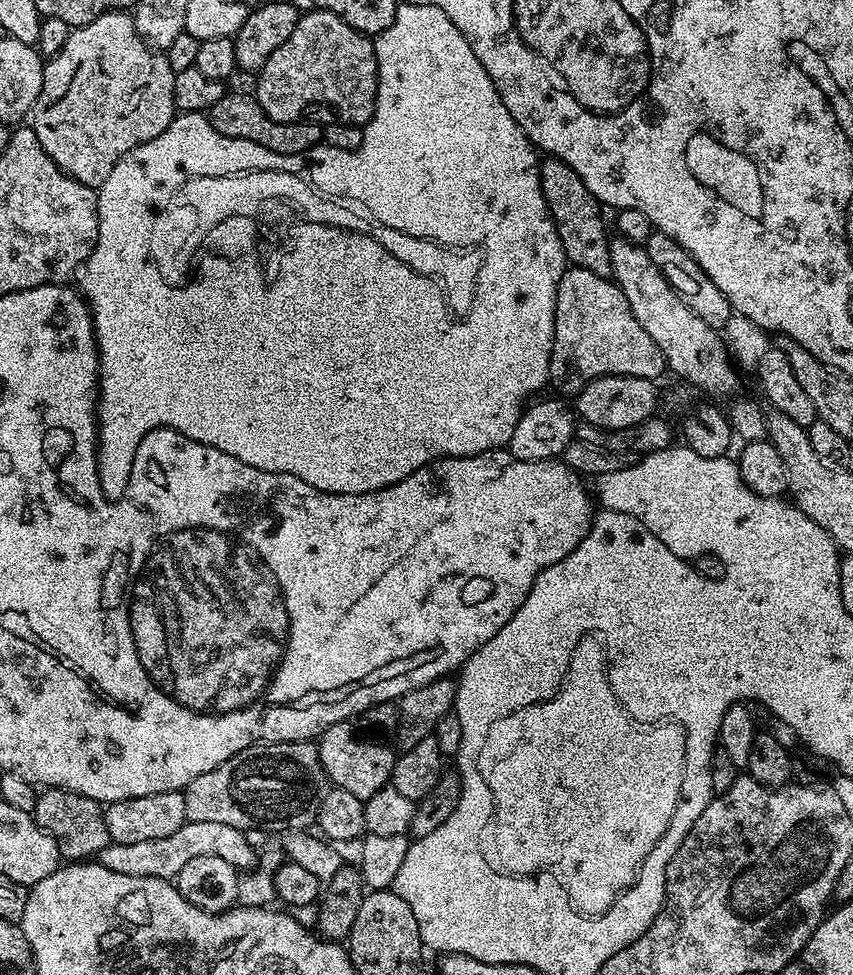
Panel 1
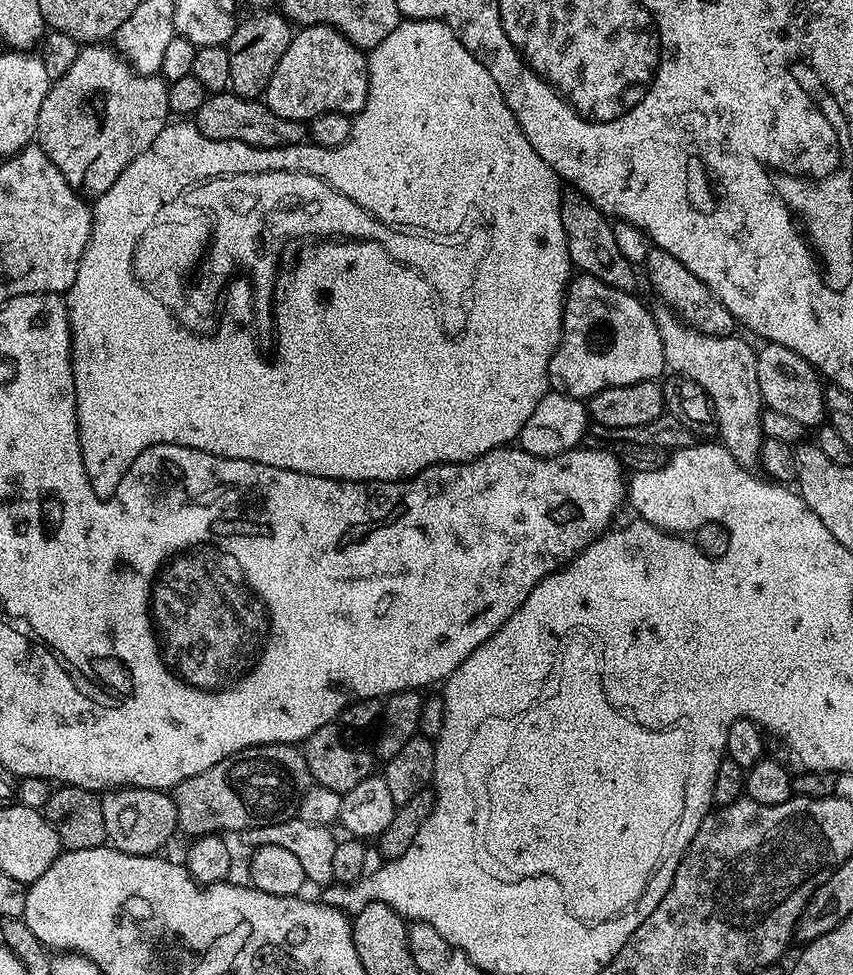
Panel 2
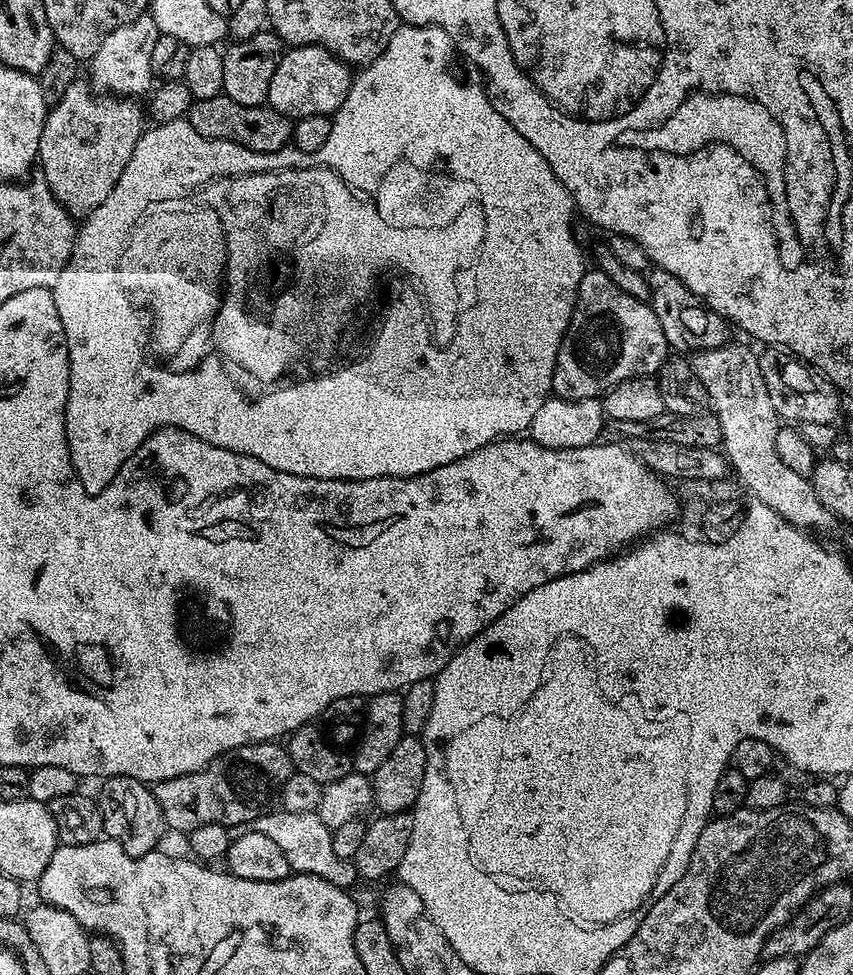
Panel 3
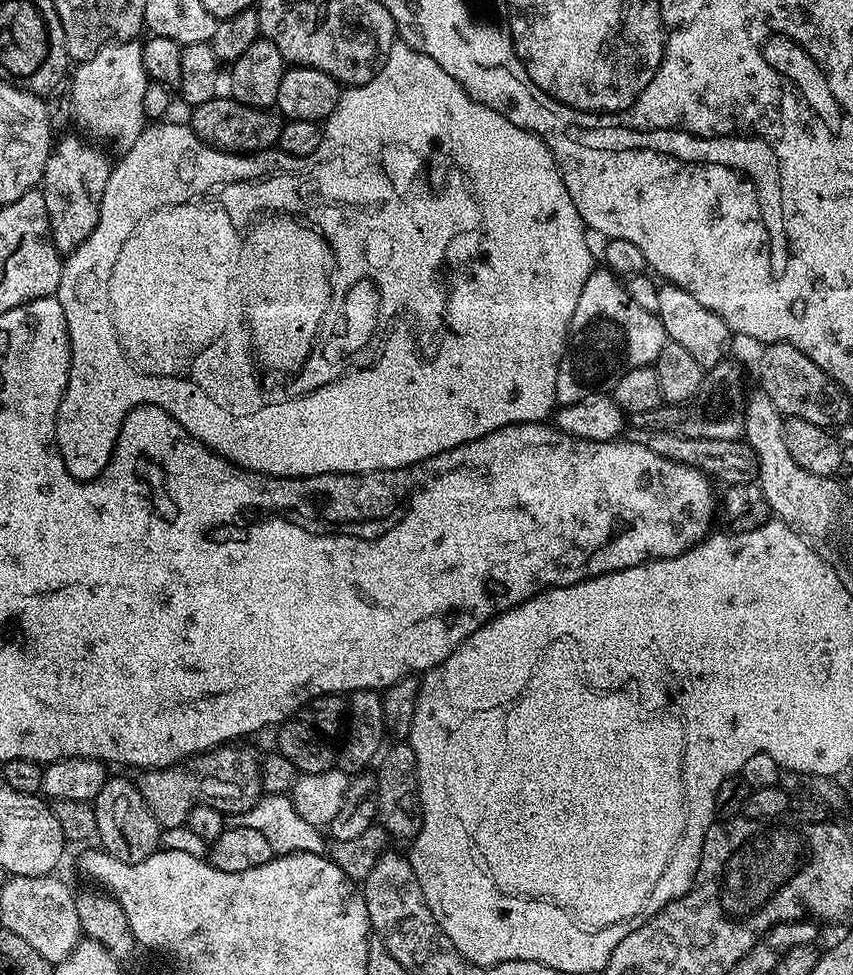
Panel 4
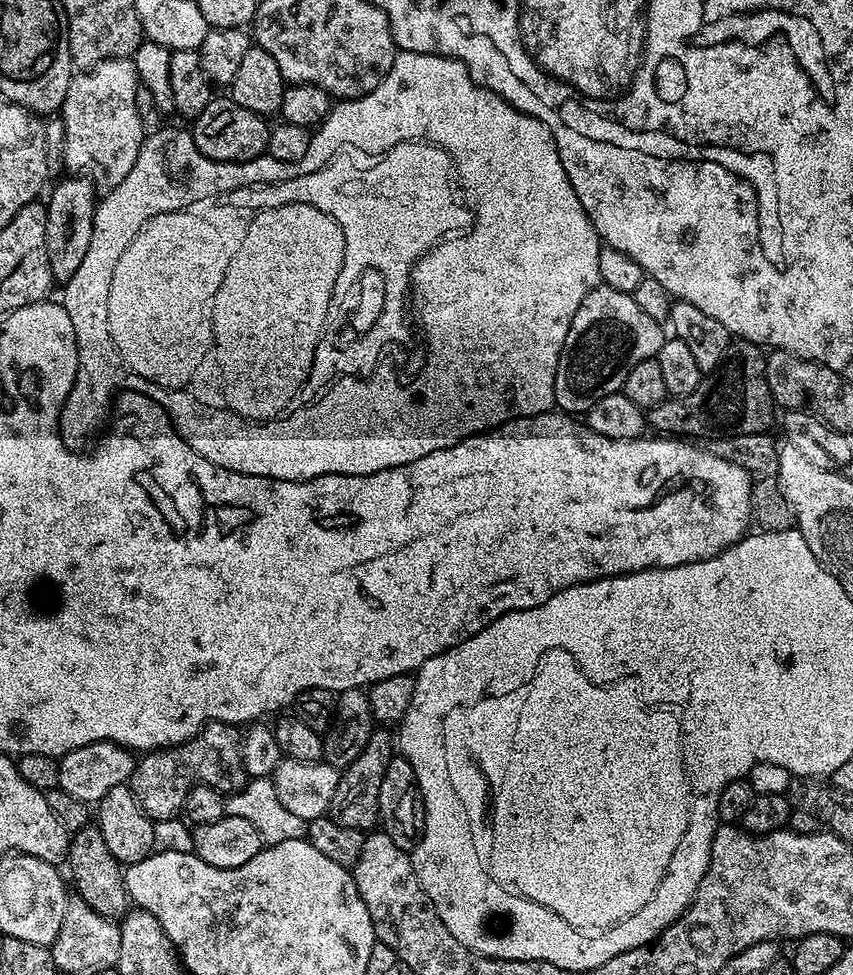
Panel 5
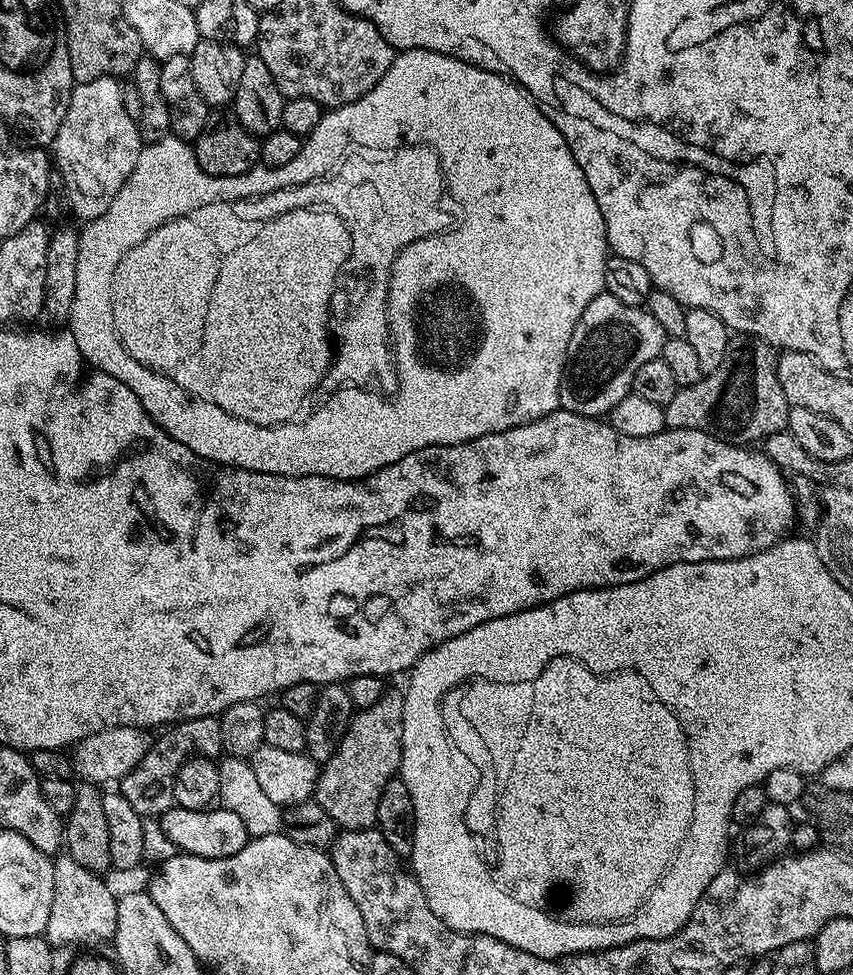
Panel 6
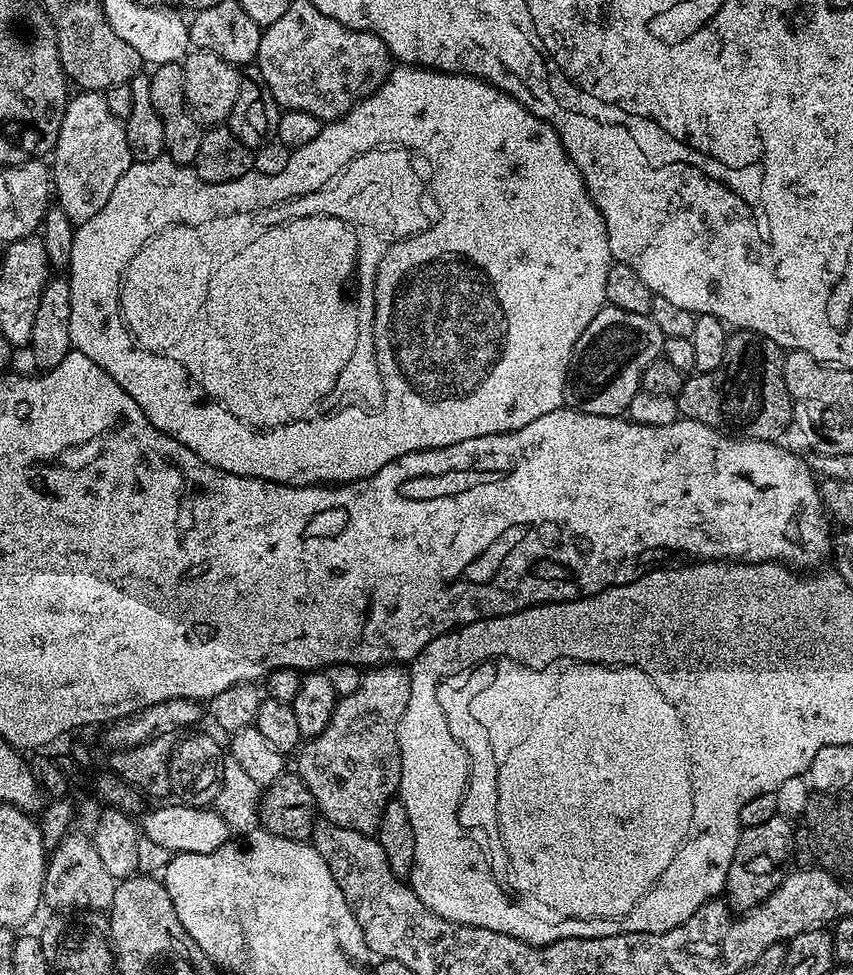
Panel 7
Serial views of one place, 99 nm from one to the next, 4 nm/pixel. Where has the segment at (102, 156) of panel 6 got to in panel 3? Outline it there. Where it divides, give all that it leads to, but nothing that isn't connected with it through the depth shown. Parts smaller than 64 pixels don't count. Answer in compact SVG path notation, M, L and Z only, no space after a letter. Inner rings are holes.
M150 14L134 18L134 22L126 26L118 26L118 30L114 30L114 34L109 34L106 42L98 46L98 54L94 54L91 58L90 83L93 89L114 96L143 97L154 84L152 55L154 42L158 42L160 35L158 26L154 26L154 18Z

